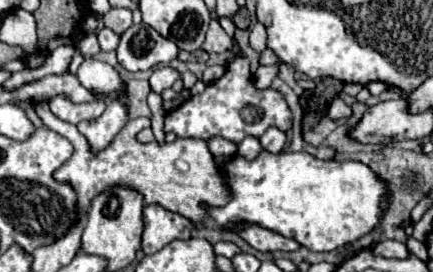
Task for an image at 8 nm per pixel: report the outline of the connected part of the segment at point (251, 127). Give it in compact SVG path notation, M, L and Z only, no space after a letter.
M239 57L229 65L227 73L219 81L207 85L207 89L201 95L189 97L185 103L181 103L175 111L171 111L165 117L165 133L173 131L177 133L177 137L199 137L199 139L223 137L239 145L247 135L259 137L269 127L289 131L291 121L293 117L283 95L279 95L275 89L259 91L249 81L249 61L245 57Z

